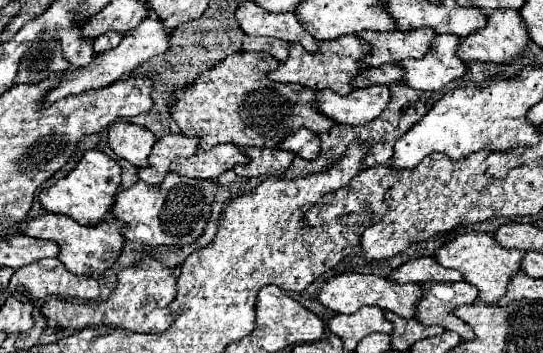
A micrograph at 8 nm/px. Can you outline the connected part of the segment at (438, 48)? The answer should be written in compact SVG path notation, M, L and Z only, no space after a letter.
M437 35L425 57L401 61L405 69L403 83L421 91L439 91L447 83L463 77L469 67L457 57L457 49L457 35Z

